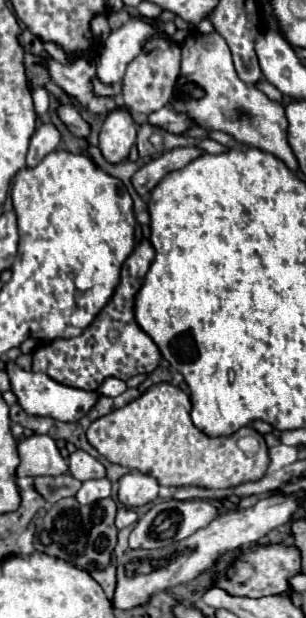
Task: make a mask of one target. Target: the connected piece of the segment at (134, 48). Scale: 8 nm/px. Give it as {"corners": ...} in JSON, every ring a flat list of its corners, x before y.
{"corners":[[131,18,125,26,111,32,97,56,97,80,103,84,119,82,125,76,129,62,133,62,143,52,143,46,155,34,155,30,173,34,177,28,173,22,157,22,157,28,153,28,141,20]]}

